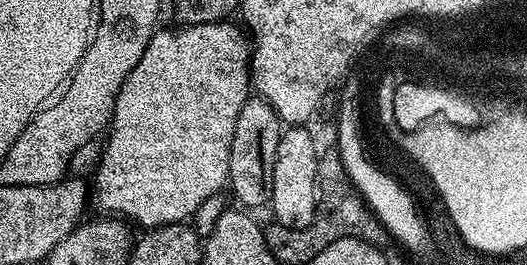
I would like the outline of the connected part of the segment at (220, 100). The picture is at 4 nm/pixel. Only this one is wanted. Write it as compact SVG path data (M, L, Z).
M223 20L221 22L209 22L208 24L196 24L195 26L182 26L178 30L162 30L162 28L155 29L152 37L148 40L148 48L144 48L144 56L140 56L140 64L136 64L136 68L132 68L132 72L128 72L128 76L124 80L124 84L120 88L120 92L116 96L116 104L114 105L114 114L110 117L110 125L108 127L108 135L110 139L105 139L104 153L99 160L98 168L92 175L92 206L95 211L101 212L106 216L117 216L127 223L133 224L135 227L142 226L141 228L153 228L155 226L167 226L173 222L185 223L187 220L193 219L194 213L200 208L200 204L207 200L213 194L219 193L227 185L227 178L229 176L229 148L232 144L233 129L236 127L237 114L244 106L246 99L251 97L252 83L250 80L250 51L252 49L251 43L248 41L247 35L244 33L241 25L235 24L233 21Z

